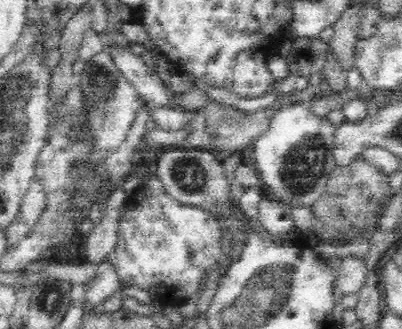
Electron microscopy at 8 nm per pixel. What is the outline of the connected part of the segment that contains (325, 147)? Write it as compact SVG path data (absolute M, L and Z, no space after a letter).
M292 101L289 105L282 108L272 115L269 120L267 131L260 135L260 139L256 141L256 158L257 173L262 178L263 184L266 185L281 201L284 201L290 207L312 207L313 203L320 197L326 179L330 170L336 165L334 151L336 149L336 137L338 137L339 129L328 119L328 111L326 114L318 114L314 101Z

